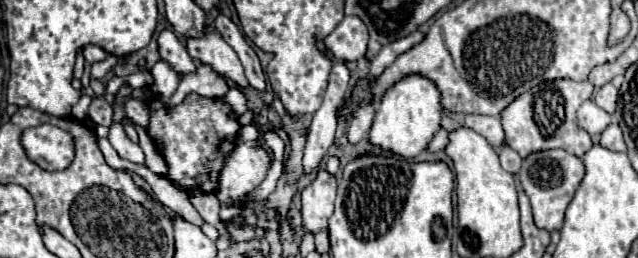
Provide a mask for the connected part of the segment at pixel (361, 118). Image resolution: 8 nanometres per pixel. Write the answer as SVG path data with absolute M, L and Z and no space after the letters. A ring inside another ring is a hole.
M363 106L353 112L353 116L347 124L347 138L351 144L357 144L359 140L367 138L371 122L373 122L373 114L375 114L373 106Z

